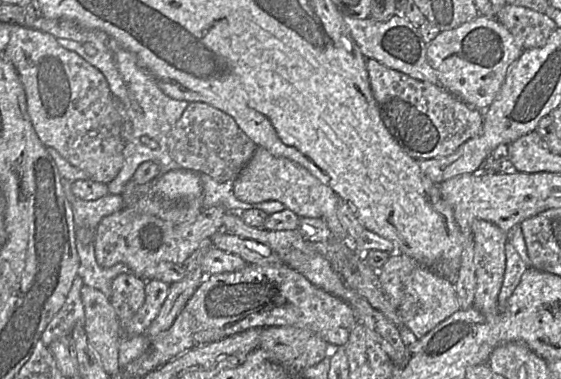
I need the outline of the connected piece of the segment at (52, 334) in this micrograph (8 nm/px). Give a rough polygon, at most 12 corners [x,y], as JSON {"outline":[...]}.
{"outline":[[77,276],[63,306],[42,334],[46,346],[83,325],[83,280]]}

